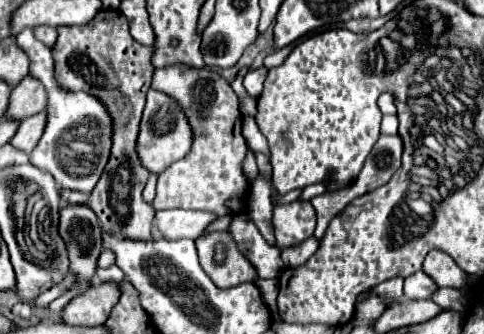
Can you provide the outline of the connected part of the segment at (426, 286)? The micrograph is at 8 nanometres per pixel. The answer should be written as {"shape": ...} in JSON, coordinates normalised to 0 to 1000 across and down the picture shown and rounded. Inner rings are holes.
{"shape":[[[862,811],[837,835],[837,889],[841,895],[886,895],[899,865],[903,865],[903,853],[874,811]]]}

